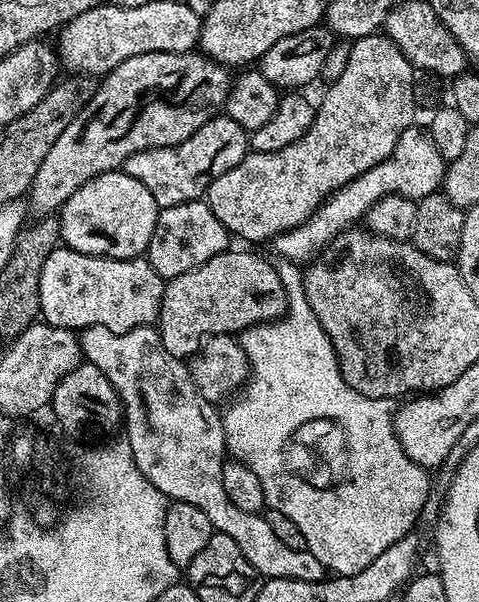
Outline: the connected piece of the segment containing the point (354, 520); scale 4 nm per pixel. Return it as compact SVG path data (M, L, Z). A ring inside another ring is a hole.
M276 258L274 264L277 273L281 277L281 285L287 290L287 312L283 314L282 319L277 319L270 323L258 323L257 326L247 328L246 331L238 336L239 344L243 347L243 352L249 356L249 378L242 388L241 394L234 400L236 403L233 404L227 412L224 410L221 415L223 420L223 439L227 442L226 454L230 456L232 460L243 463L249 469L253 469L253 473L257 473L257 477L261 481L261 489L265 489L267 507L277 513L285 513L285 517L289 517L289 521L293 521L293 525L297 525L297 529L301 529L301 534L305 537L307 550L311 551L314 557L317 557L317 560L328 572L334 573L335 575L361 573L361 569L365 569L365 565L369 565L369 561L373 561L381 553L385 553L385 549L389 549L389 545L393 545L397 542L402 535L408 534L408 532L414 528L411 526L413 526L418 519L421 519L423 515L423 506L427 504L427 500L432 494L431 479L427 476L430 474L428 468L417 465L409 458L396 432L393 433L393 439L398 439L398 441L395 443L393 443L393 441L387 441L385 449L381 449L381 457L383 457L383 459L379 459L379 463L375 463L375 467L377 467L375 479L361 479L361 487L351 487L351 493L335 493L335 495L321 493L321 491L315 491L315 489L311 489L311 487L305 487L299 479L287 477L287 475L283 475L283 473L279 471L279 451L281 451L281 445L283 445L283 439L287 437L287 433L293 431L295 426L299 426L299 423L311 419L313 415L321 416L321 405L319 405L319 403L321 403L321 399L323 399L323 401L327 401L327 399L325 399L325 397L317 397L317 405L315 405L315 395L319 395L319 393L337 393L337 391L339 391L339 393L349 393L351 386L347 384L345 377L341 377L337 353L333 349L333 345L329 341L325 329L321 329L321 321L317 321L317 313L313 313L313 307L309 305L309 301L305 297L303 276L300 268L296 266L296 264L290 263L288 259Z

